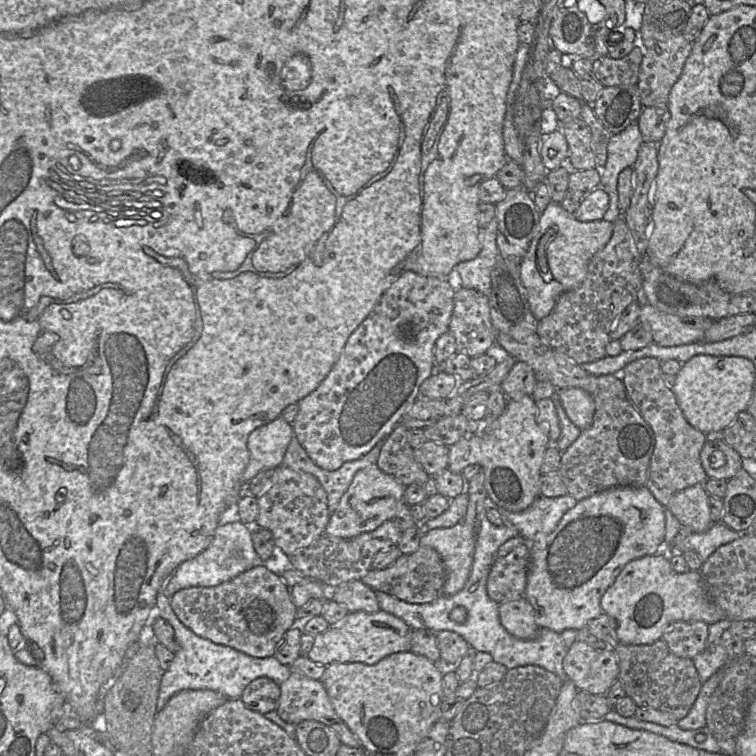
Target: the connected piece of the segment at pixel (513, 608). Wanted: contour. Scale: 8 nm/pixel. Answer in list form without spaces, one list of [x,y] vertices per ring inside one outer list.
[[[525,597],[499,605],[499,619],[508,633],[519,639],[533,639],[539,632],[534,608]]]

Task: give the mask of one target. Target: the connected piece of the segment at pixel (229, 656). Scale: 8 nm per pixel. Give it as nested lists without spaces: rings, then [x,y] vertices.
[[[161,592],[157,595],[153,613],[171,624],[179,643],[179,650],[175,653],[170,667],[162,674],[157,712],[164,708],[172,696],[183,690],[212,690],[227,699],[239,699],[246,686],[259,677],[267,677],[280,685],[291,674],[290,667],[281,664],[274,656],[252,657],[196,635],[178,619],[171,608],[170,598]]]

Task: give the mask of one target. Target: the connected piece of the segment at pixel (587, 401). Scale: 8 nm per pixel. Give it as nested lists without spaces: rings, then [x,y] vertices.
[[[581,388],[557,389],[556,396],[569,419],[581,430],[588,428],[595,412],[595,402],[587,391]]]

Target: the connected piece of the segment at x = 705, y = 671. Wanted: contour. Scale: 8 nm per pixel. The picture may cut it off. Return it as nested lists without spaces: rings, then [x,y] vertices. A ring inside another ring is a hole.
[[[729,619],[710,624],[704,650],[693,657],[693,663],[702,684],[735,658],[721,644],[721,636],[730,626]]]

